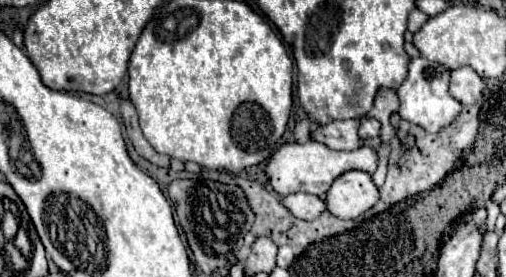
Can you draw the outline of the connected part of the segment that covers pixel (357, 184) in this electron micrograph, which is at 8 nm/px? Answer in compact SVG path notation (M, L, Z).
M345 171L327 191L327 211L339 219L357 219L379 199L379 191L365 171Z

